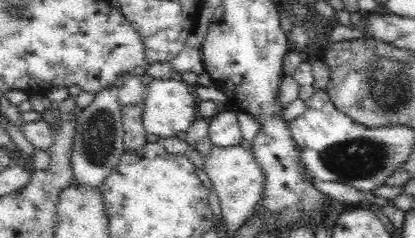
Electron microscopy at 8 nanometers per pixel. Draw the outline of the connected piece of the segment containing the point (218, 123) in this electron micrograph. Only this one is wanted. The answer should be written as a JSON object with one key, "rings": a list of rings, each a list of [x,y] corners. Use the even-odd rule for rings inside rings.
{"rings":[[[235,110],[221,111],[207,121],[207,137],[213,147],[225,148],[241,144],[243,138]]]}

